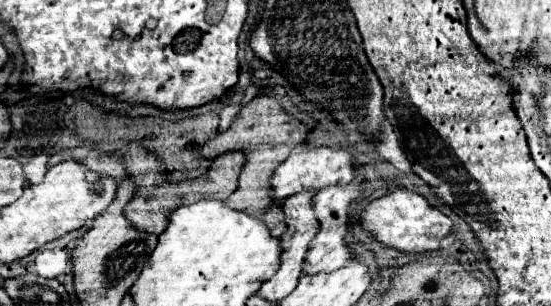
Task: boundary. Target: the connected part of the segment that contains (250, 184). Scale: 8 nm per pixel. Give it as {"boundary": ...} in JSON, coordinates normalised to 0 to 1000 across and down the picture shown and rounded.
{"boundary":[[[474,310],[474,317],[463,317],[456,337],[448,337],[434,363],[430,389],[423,395],[423,408],[412,428],[394,435],[387,454],[379,454],[368,474],[368,507],[394,513],[394,507],[419,493],[419,487],[441,487],[448,500],[448,526],[445,526],[445,546],[434,578],[434,611],[408,657],[408,670],[419,683],[434,683],[434,690],[445,690],[452,703],[470,709],[492,748],[495,775],[510,775],[517,761],[514,683],[492,644],[488,578],[495,572],[503,539],[521,520],[528,487],[543,467],[554,467],[554,461],[557,461],[557,415],[550,402],[539,402],[535,382],[528,382],[495,310]]]}

